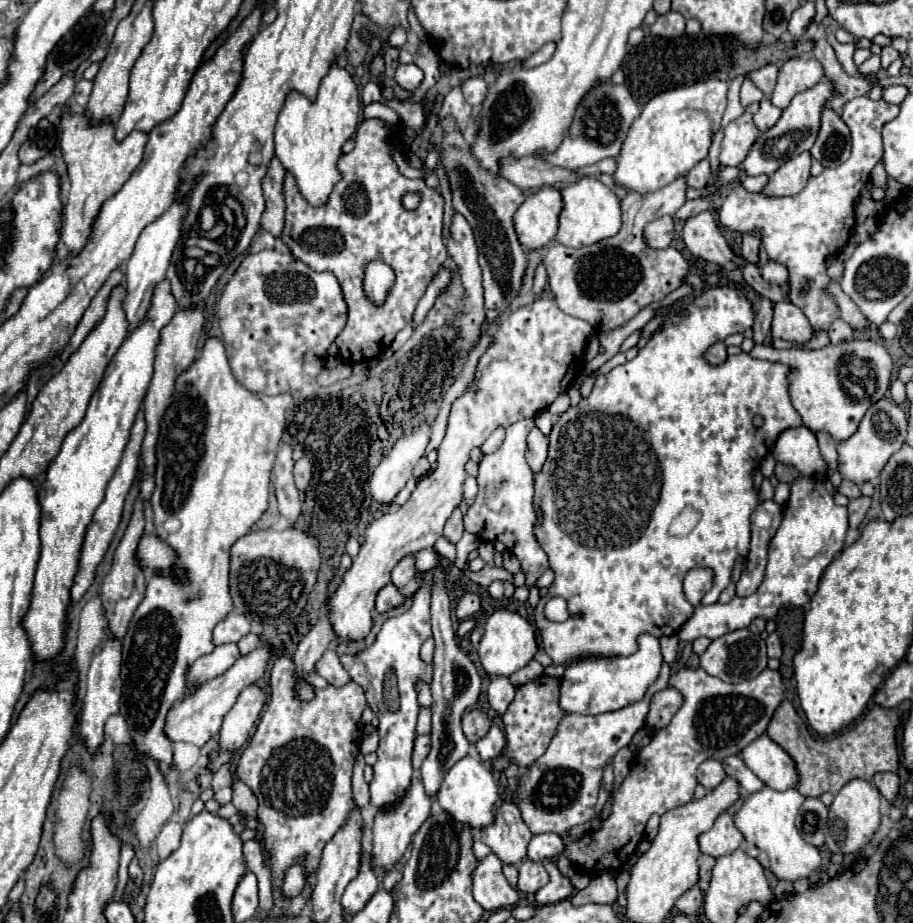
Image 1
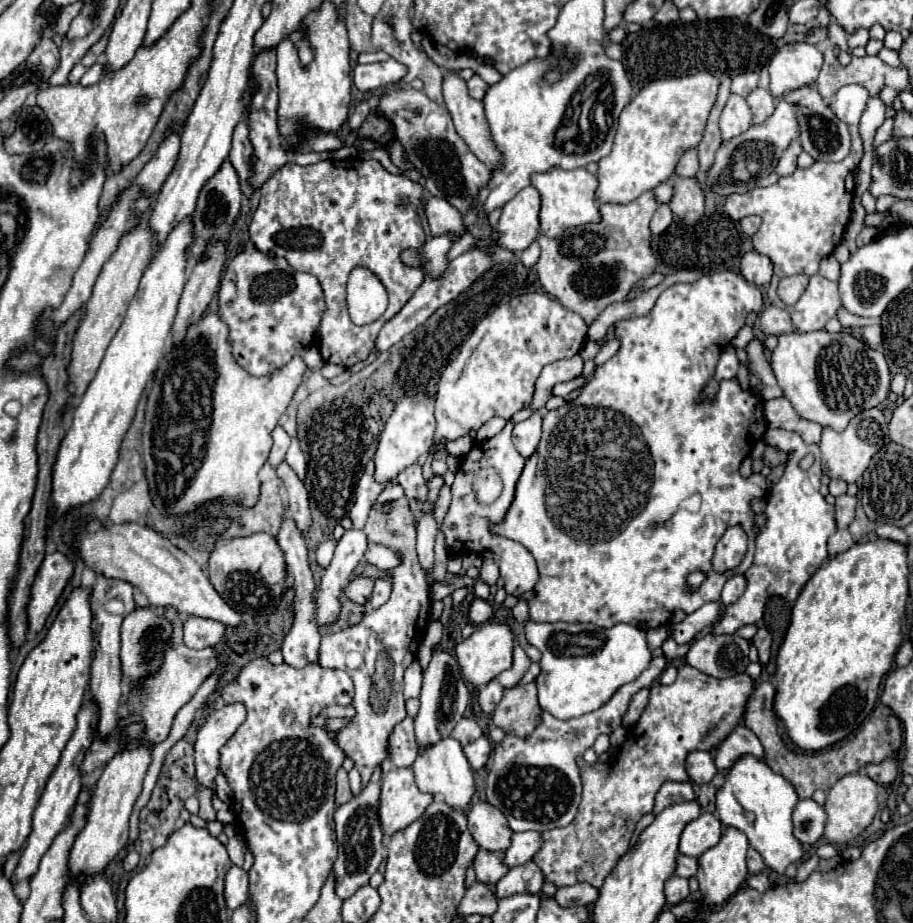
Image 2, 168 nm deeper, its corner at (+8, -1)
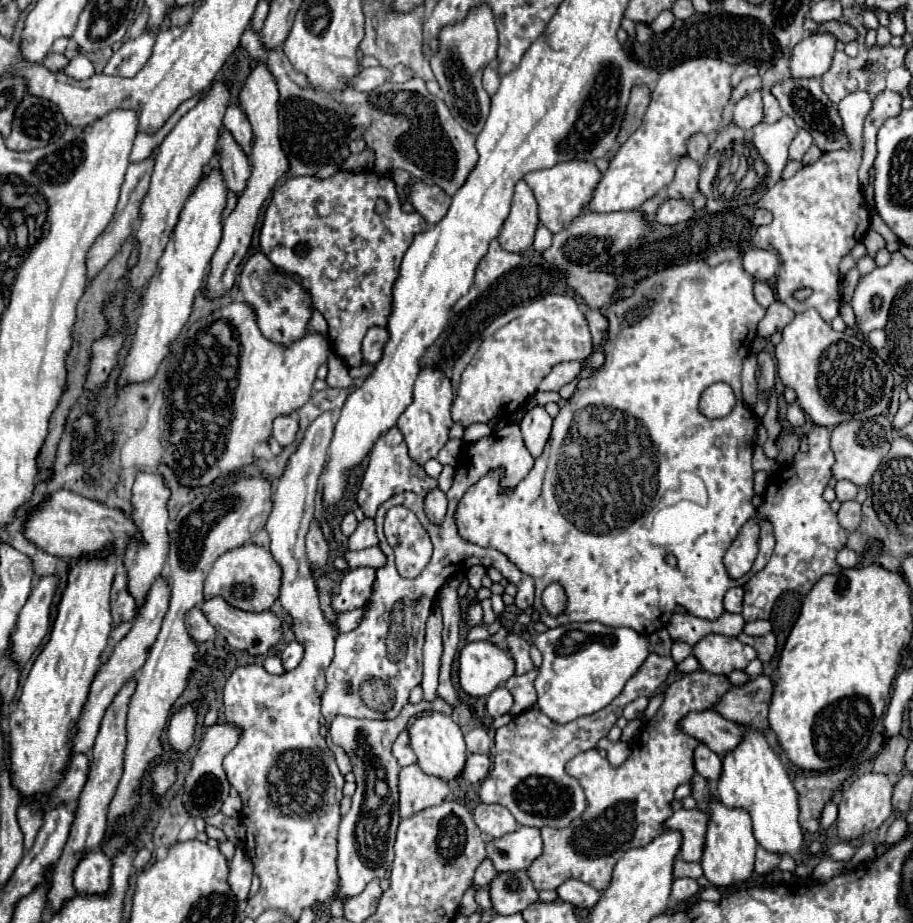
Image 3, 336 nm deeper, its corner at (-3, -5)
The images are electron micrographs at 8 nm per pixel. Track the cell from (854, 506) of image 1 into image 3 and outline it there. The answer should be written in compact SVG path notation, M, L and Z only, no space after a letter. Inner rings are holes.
M846 501L846 503L842 503L842 507L840 507L840 511L838 511L838 523L840 523L846 531L856 531L858 525L860 525L860 517L862 517L860 503L856 503L856 501Z

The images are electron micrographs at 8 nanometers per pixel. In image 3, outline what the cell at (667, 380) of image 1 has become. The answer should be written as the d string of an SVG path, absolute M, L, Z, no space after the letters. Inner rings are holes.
M696 259L696 261L682 263L682 265L666 267L666 269L658 271L658 273L648 275L646 279L640 279L636 283L634 293L630 297L616 299L616 301L612 301L606 307L606 319L610 323L608 337L606 337L606 343L604 343L604 357L606 357L606 361L604 361L604 365L594 375L590 375L588 379L582 379L578 383L576 393L568 399L568 403L556 415L554 427L552 427L552 435L550 435L550 457L548 457L548 453L542 453L536 459L536 465L532 467L532 471L512 491L502 491L502 487L500 487L504 471L502 469L492 469L492 471L488 471L482 477L482 483L480 481L474 483L464 493L464 497L460 499L458 509L456 509L458 533L464 537L464 541L476 543L480 547L490 547L490 549L496 549L496 551L504 553L522 573L528 573L534 579L534 585L536 585L534 609L538 611L540 621L546 623L548 627L564 625L564 613L566 613L570 621L598 621L598 623L610 625L610 627L628 627L628 629L634 629L640 635L652 635L654 631L658 631L658 629L668 625L676 605L682 605L694 617L714 621L714 619L718 619L724 613L724 607L722 607L724 593L728 589L732 589L732 587L744 585L754 573L764 569L764 565L768 563L768 559L772 555L772 549L774 549L774 533L772 533L772 525L768 521L760 521L758 557L756 557L754 567L744 577L730 579L730 575L728 575L728 571L726 571L726 567L722 563L722 557L724 557L726 549L730 547L730 543L734 541L734 537L738 535L740 527L750 517L756 515L756 507L752 505L752 497L754 497L754 489L752 489L752 485L754 485L754 471L752 471L750 461L752 461L752 451L754 451L754 431L758 429L758 417L754 415L754 411L746 409L746 405L742 401L742 391L740 391L742 361L750 355L752 341L756 339L758 321L766 313L766 309L754 299L752 289L754 289L754 277L742 269L742 259L724 261L724 263L716 265L716 267L710 267L704 259ZM718 381L724 381L724 383L728 383L732 387L732 391L736 395L736 407L732 409L730 415L726 415L722 419L708 419L706 415L700 413L698 401L700 401L700 395L704 393L704 389L710 387L712 383L718 383ZM682 473L694 473L694 475L698 475L704 481L704 485L708 489L708 505L706 507L698 507L694 501L676 499L674 497L674 493L680 489L680 475ZM666 555L678 557L678 567L670 567L666 563ZM552 581L560 583L566 589L566 595L568 595L568 607L566 607L566 611L560 617L550 617L546 613L546 609L542 607L542 601L540 601L540 595L542 595L544 587L550 585Z

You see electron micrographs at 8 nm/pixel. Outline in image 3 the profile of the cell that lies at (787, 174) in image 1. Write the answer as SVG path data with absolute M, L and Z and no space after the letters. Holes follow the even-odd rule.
M800 129L800 131L798 131L798 135L794 137L794 141L790 143L790 159L800 161L800 159L802 159L802 155L810 149L810 145L812 145L812 135L810 135L808 131Z

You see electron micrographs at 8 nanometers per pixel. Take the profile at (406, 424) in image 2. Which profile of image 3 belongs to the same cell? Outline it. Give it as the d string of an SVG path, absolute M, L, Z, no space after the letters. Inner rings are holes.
M426 367L420 371L416 385L414 385L414 401L408 405L408 409L398 419L398 429L404 435L404 441L408 445L410 457L424 465L428 459L436 457L438 451L446 445L448 433L452 427L450 419L450 407L452 407L452 383L438 367Z

